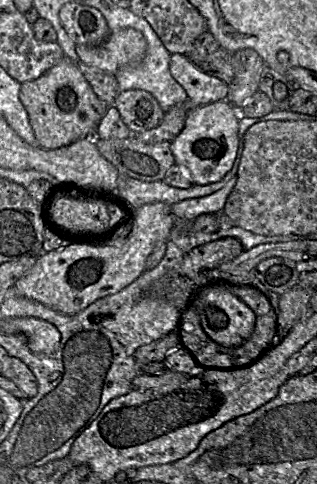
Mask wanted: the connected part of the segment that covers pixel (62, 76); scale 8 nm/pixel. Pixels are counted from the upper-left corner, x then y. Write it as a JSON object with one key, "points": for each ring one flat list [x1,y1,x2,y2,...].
{"points":[[65,56,39,78,22,83,19,98,28,113,38,146,50,150,86,137,96,138,96,127,109,107,95,94,77,63]]}

